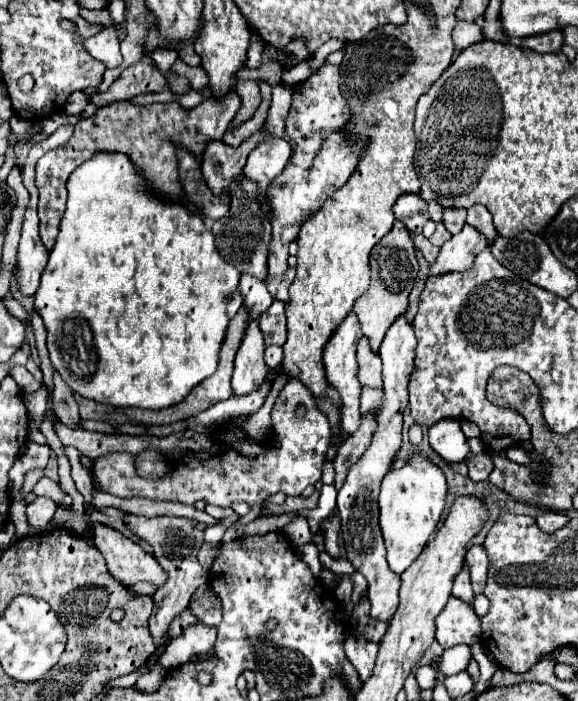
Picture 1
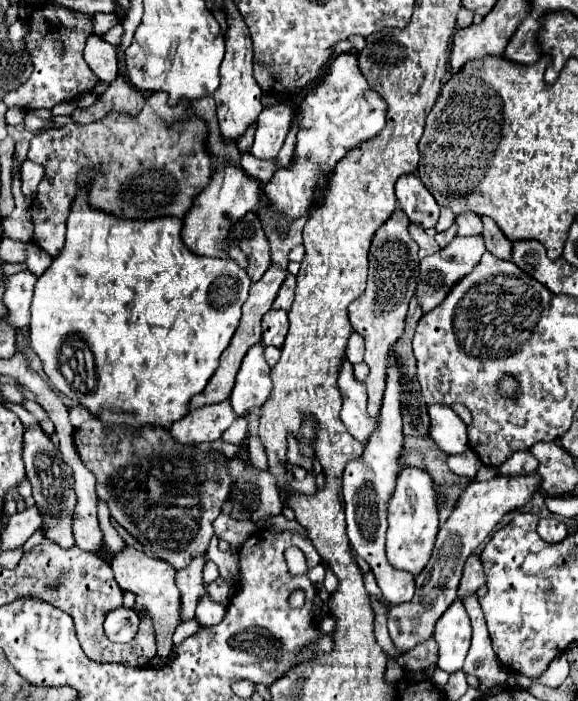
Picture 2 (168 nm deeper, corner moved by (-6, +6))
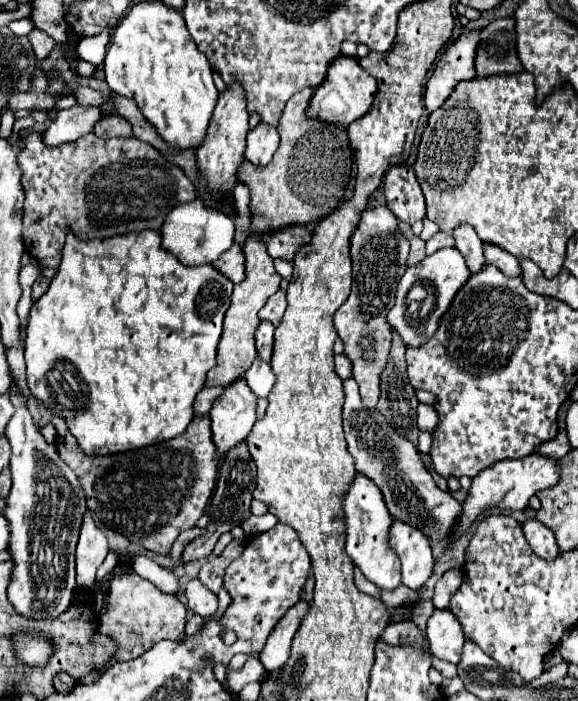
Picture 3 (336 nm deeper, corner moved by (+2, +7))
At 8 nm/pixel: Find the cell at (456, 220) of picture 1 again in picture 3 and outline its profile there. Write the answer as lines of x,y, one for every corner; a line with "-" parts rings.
459,225
453,233
455,233
455,247
465,257
465,263
467,263
471,275
479,273
487,265
487,259
483,255
483,243
477,237
475,229
471,225

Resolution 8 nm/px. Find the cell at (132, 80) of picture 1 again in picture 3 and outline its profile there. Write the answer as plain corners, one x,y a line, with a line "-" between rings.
107,115
107,117
103,117
103,119
95,125
95,135
97,135
97,137
103,137
103,139
105,139
105,137
121,137
121,139
133,137
129,121
125,121
123,117
117,117
117,115

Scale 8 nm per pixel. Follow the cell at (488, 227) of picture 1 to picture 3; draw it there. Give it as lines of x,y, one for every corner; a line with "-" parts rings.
483,243
483,249
485,249
485,257
487,257
489,265
501,269
501,273
505,273
507,277
521,277
521,273
523,273
521,265
511,253
507,253
491,243

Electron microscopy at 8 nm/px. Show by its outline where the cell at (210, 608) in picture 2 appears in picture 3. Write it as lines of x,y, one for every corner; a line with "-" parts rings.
199,579
189,581
185,595
187,595
187,605
193,613
201,617
211,617
217,611
217,597
207,587
203,587

